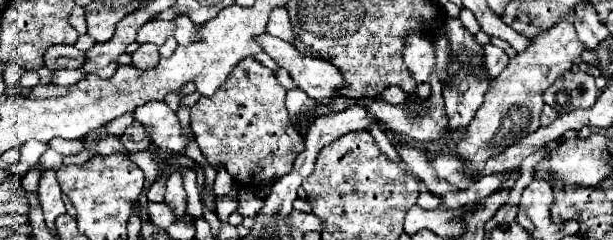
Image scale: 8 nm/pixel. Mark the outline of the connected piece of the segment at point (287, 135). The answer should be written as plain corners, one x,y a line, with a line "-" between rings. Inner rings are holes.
245,57
213,97
201,97
191,107
191,129
201,153
215,169
225,165
233,181
249,191
287,175
295,155
303,149
303,137
289,123
285,95
287,91
277,83
275,71
253,57

